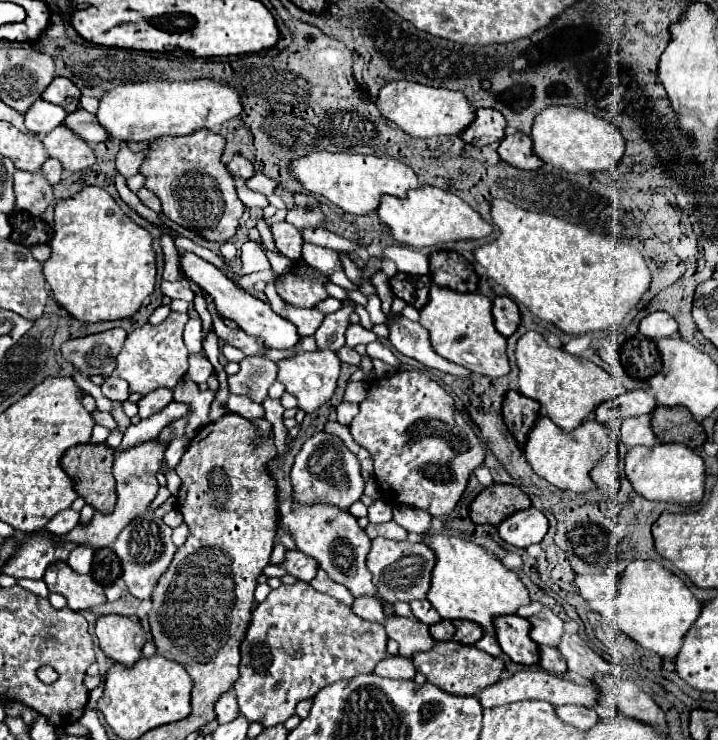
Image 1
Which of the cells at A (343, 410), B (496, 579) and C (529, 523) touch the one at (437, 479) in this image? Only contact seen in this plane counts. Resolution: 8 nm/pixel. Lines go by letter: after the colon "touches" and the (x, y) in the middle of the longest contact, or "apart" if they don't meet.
A: touches (355, 414)
B: apart
C: apart

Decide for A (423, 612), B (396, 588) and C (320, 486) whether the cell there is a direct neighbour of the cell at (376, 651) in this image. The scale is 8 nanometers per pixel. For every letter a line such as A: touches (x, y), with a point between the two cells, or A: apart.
A: apart
B: apart
C: apart

